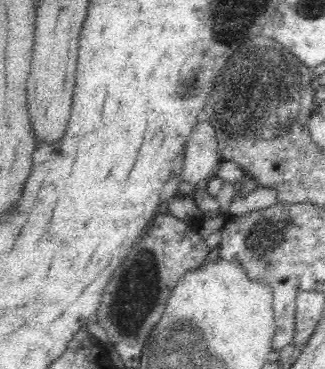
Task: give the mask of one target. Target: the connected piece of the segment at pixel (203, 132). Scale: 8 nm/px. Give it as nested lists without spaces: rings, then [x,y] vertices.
[[[199,121],[184,146],[181,178],[191,184],[205,183],[215,175],[219,162],[217,135],[210,121]]]

